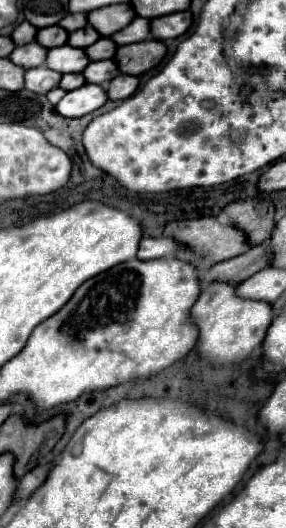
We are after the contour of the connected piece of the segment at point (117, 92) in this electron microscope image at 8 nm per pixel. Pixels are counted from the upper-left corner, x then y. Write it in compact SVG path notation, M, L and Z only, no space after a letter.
M118 74L114 80L106 84L110 100L126 100L136 92L136 88L138 88L138 78L126 74Z

